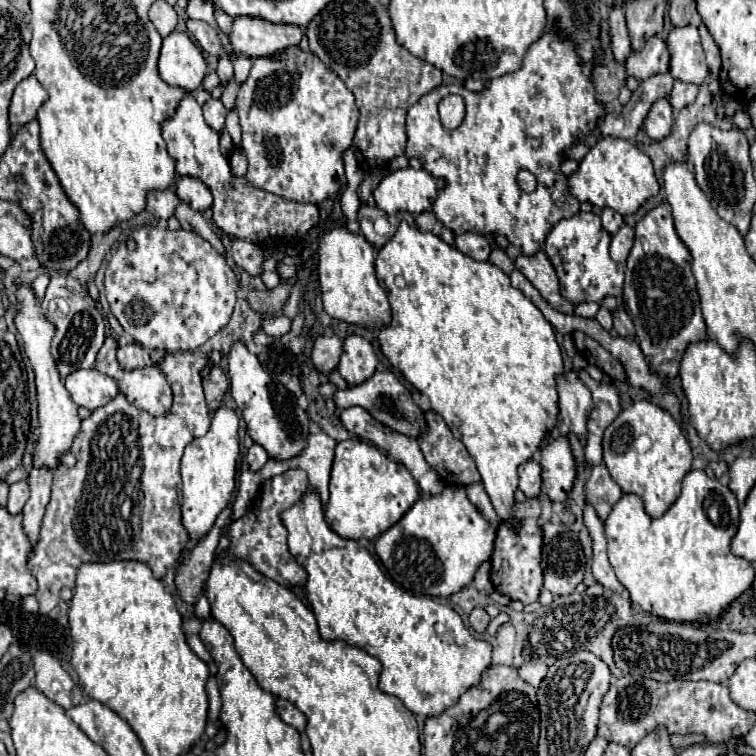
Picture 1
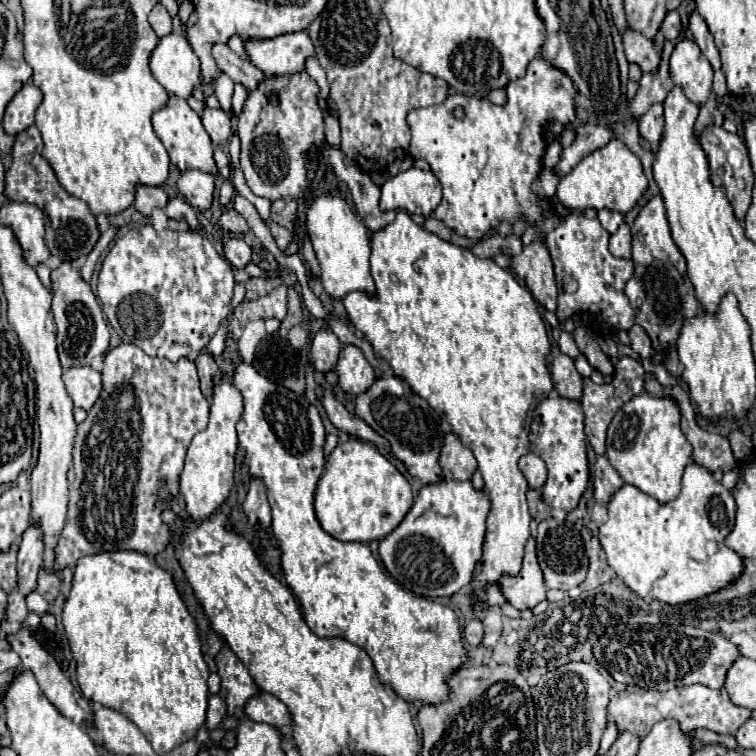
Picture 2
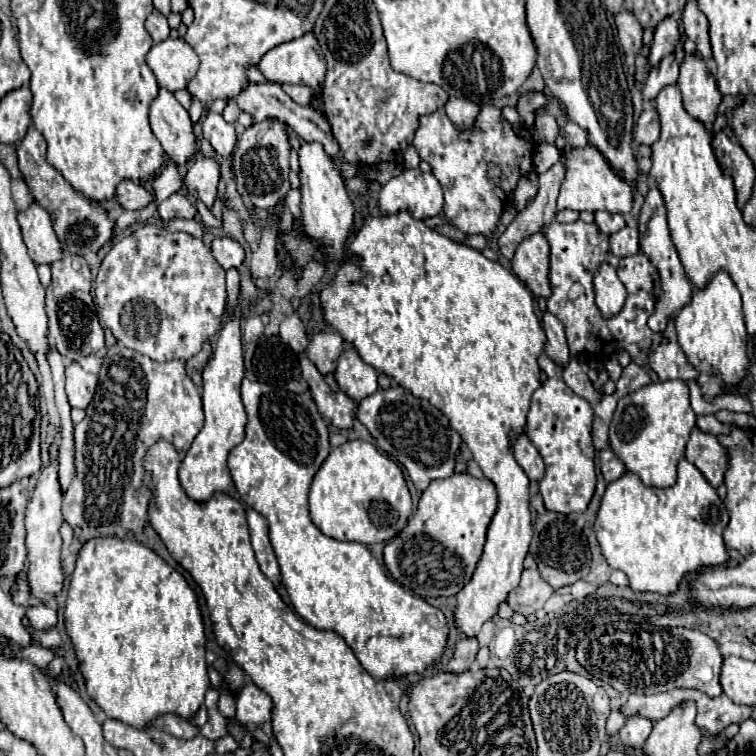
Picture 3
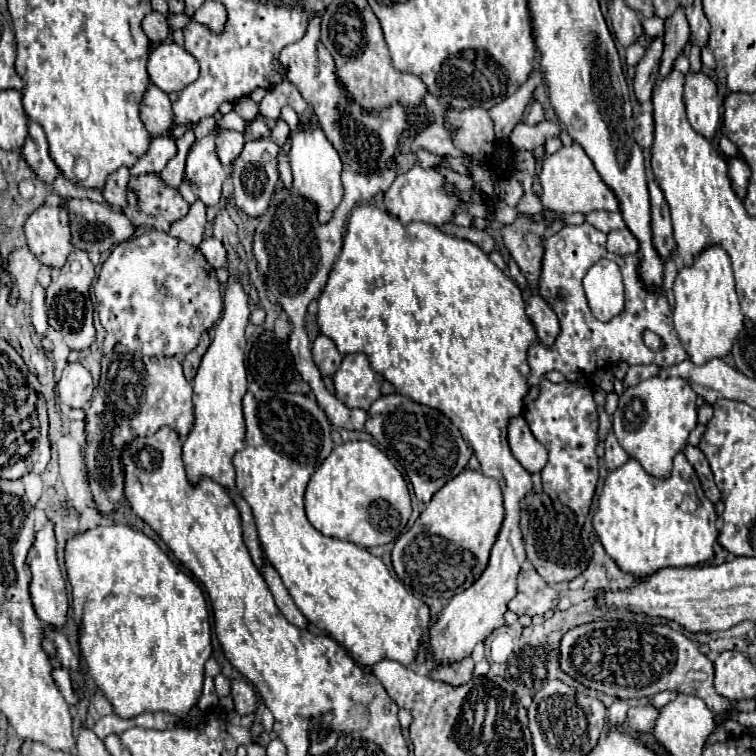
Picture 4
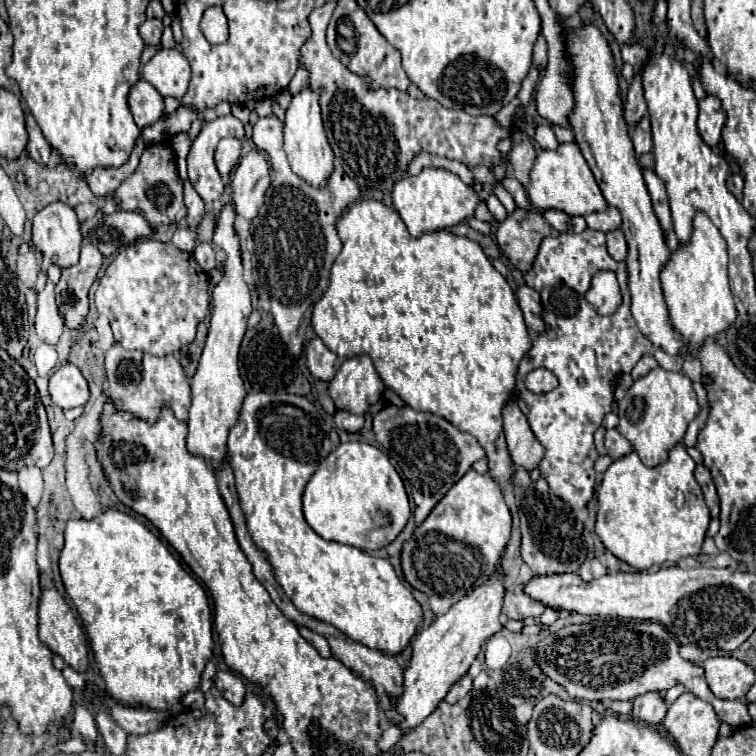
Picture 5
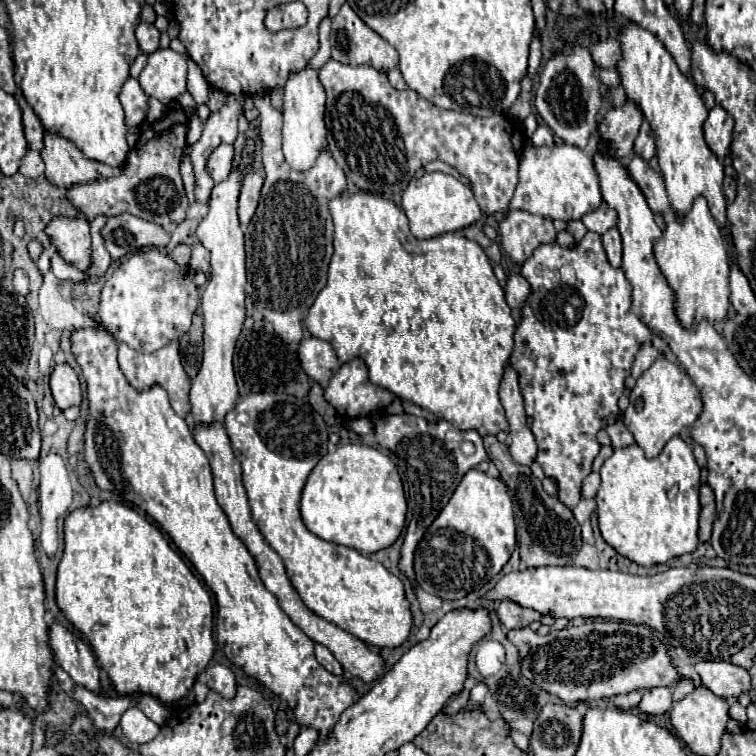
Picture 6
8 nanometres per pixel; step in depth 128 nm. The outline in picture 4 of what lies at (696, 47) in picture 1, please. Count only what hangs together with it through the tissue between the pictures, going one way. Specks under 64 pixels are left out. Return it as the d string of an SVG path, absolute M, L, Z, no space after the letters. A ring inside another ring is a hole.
M688 72L684 82L684 106L688 122L696 132L712 138L718 130L722 98L718 96L716 82L704 72Z

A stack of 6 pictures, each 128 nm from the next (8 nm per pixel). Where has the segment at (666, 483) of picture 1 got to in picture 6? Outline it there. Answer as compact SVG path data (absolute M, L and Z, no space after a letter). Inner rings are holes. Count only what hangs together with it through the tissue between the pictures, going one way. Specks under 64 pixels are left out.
M658 356L656 362L636 380L636 386L630 392L630 404L624 412L624 424L632 432L636 444L644 450L646 458L656 458L672 436L678 436L682 428L696 422L700 412L700 390L680 370L678 364L672 364L664 356Z

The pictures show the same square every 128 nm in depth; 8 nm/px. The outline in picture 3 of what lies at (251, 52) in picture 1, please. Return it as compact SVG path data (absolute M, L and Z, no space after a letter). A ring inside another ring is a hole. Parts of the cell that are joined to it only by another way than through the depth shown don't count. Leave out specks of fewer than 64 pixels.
M312 32L268 50L260 58L258 68L266 80L278 84L298 82L312 86L318 92L322 90L324 72L326 72L326 64L324 58L320 56L318 40L314 38Z

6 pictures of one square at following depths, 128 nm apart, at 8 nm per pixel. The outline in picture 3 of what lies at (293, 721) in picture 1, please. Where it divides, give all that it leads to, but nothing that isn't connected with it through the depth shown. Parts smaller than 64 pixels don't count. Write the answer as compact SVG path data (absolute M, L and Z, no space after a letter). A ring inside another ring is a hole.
M246 684L236 694L236 720L240 724L256 724L262 726L264 722L270 722L272 716L272 698L260 690L256 684Z

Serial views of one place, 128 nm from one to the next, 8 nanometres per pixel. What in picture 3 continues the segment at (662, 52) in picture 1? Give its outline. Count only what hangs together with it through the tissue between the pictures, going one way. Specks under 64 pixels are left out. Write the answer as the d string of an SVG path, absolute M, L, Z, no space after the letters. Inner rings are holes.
M622 10L616 14L616 26L618 26L618 38L624 52L630 56L640 54L644 44L642 44L642 26L636 20L636 16L632 16L632 12L628 10Z

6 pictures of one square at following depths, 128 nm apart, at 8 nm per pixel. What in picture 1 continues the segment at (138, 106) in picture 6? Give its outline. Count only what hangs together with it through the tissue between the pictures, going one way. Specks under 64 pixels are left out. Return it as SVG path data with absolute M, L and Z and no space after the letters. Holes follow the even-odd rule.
M188 94L180 102L176 116L162 124L162 136L168 144L168 152L176 160L176 172L180 176L198 178L210 188L214 196L212 220L224 234L260 244L264 248L276 248L296 244L302 236L306 236L312 226L318 224L320 214L316 204L276 196L272 192L254 188L246 180L246 176L232 174L228 158L224 158L224 154L220 152L220 134L206 124L202 116L202 106L192 98L192 94Z

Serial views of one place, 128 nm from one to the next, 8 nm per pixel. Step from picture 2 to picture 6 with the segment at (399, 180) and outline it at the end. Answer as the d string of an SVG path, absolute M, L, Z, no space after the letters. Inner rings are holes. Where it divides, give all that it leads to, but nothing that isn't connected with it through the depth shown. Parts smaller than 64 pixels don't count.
M426 172L422 178L412 178L408 188L402 192L400 208L410 220L410 230L418 240L434 238L446 232L464 230L466 226L482 218L482 210L468 186L444 172Z

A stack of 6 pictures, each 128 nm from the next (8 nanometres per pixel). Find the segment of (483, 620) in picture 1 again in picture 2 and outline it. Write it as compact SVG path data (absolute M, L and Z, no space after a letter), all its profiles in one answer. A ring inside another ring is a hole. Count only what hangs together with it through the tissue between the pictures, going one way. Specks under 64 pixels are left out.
M472 618L472 620L466 624L466 628L464 628L464 638L468 640L468 644L478 646L478 644L482 642L482 636L484 636L484 624L482 624L482 620Z

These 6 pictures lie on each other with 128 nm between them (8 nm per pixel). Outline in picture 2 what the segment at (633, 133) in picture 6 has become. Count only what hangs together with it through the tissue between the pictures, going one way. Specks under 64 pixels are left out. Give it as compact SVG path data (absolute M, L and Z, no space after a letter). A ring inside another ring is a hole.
M676 10L668 12L664 22L662 22L662 28L660 28L662 36L666 40L678 40L680 38L680 32L682 32L682 20L680 20L680 14Z

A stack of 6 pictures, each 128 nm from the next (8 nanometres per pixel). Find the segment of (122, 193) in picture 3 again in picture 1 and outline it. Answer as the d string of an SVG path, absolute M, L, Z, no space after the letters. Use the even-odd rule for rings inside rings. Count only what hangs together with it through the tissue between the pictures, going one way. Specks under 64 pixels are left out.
M152 190L148 194L146 210L150 214L154 214L156 218L166 218L168 220L174 214L178 204L180 204L180 200L172 190Z

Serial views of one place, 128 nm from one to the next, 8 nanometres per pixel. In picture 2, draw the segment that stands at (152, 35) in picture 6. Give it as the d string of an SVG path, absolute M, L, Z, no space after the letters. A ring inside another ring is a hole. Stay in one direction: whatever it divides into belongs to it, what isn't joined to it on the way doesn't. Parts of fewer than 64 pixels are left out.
M156 4L152 8L148 20L150 20L150 26L154 28L154 32L156 32L158 38L162 38L162 36L166 36L166 34L172 32L172 18L170 18L170 14L166 12L166 8L162 4Z

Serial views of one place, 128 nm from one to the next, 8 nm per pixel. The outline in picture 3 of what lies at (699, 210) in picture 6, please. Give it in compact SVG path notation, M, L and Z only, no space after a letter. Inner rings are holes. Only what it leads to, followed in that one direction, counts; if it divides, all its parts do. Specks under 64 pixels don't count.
M718 272L714 280L704 288L692 294L692 302L684 306L676 318L678 344L686 354L688 362L700 372L696 384L702 390L704 400L712 402L716 396L730 394L732 388L740 384L740 380L748 374L748 352L746 352L746 326L740 306L740 292L732 278L726 272ZM726 384L726 388L722 388Z

